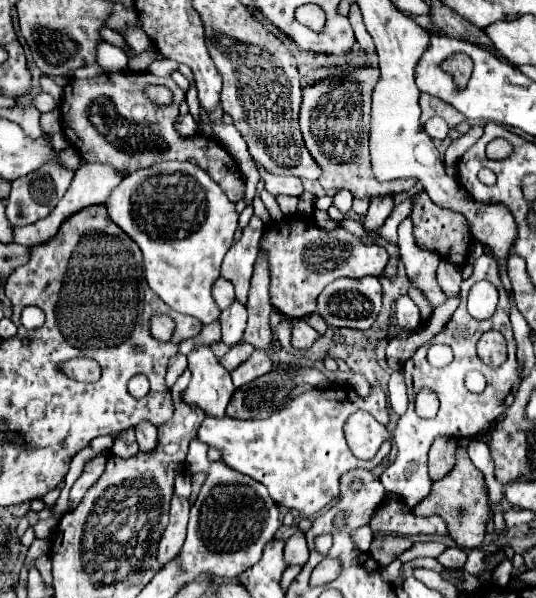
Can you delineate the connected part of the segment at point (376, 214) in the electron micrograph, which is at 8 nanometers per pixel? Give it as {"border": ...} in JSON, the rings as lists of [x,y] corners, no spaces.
{"border":[[[388,196],[388,198],[374,198],[370,202],[370,210],[366,212],[366,220],[364,220],[364,228],[366,230],[378,230],[384,220],[388,218],[388,214],[392,212],[394,208],[394,198]]]}

